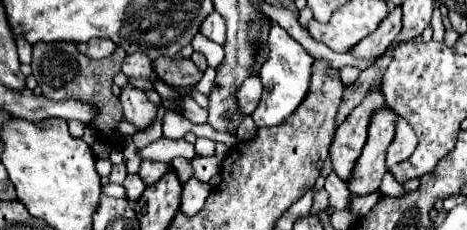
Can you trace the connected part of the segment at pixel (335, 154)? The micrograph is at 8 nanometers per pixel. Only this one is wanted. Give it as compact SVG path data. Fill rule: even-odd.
M372 89L370 95L346 117L346 121L336 129L332 145L330 145L330 159L332 169L348 181L352 177L354 165L360 157L360 151L366 143L366 131L370 123L370 115L384 105L384 95L378 89Z

